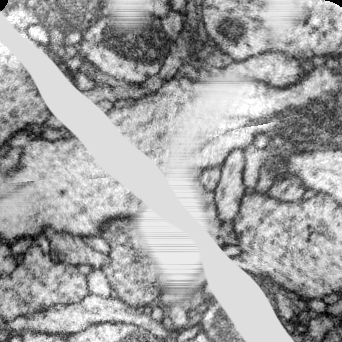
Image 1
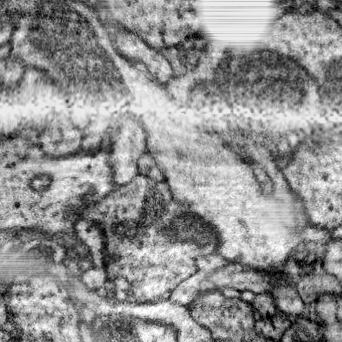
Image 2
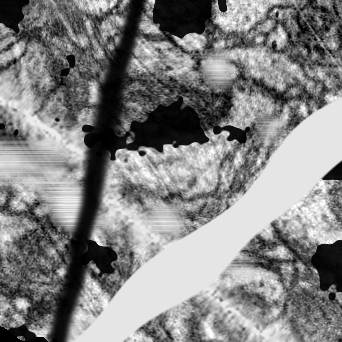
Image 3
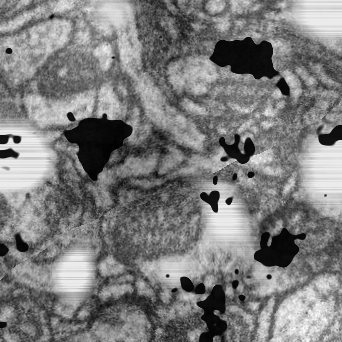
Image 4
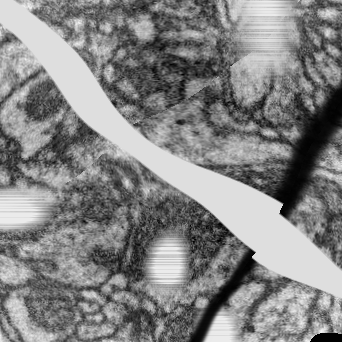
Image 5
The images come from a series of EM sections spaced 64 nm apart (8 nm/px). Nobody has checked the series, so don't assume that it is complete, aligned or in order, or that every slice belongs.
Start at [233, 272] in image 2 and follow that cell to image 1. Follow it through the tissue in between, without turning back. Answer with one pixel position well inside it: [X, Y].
[70, 250]

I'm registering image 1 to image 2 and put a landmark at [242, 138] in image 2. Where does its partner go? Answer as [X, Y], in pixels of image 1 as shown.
[127, 92]

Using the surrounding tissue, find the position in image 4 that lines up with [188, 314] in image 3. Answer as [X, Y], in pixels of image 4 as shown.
[124, 61]

